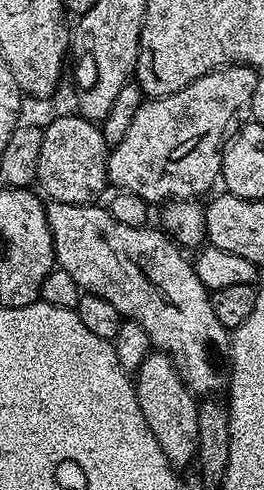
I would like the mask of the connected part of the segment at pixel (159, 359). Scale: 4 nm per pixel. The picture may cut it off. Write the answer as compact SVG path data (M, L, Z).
M149 353L140 368L135 370L134 384L138 407L142 407L142 415L158 439L158 447L162 447L166 459L173 467L193 464L198 447L198 401L188 384L181 379L175 363L167 353Z

